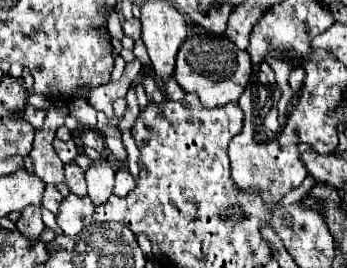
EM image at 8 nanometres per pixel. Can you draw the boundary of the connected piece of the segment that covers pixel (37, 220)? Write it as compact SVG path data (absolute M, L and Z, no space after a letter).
M26 206L16 222L16 228L24 234L28 234L30 238L32 236L40 236L46 228L42 224L42 218L40 218L40 206Z

